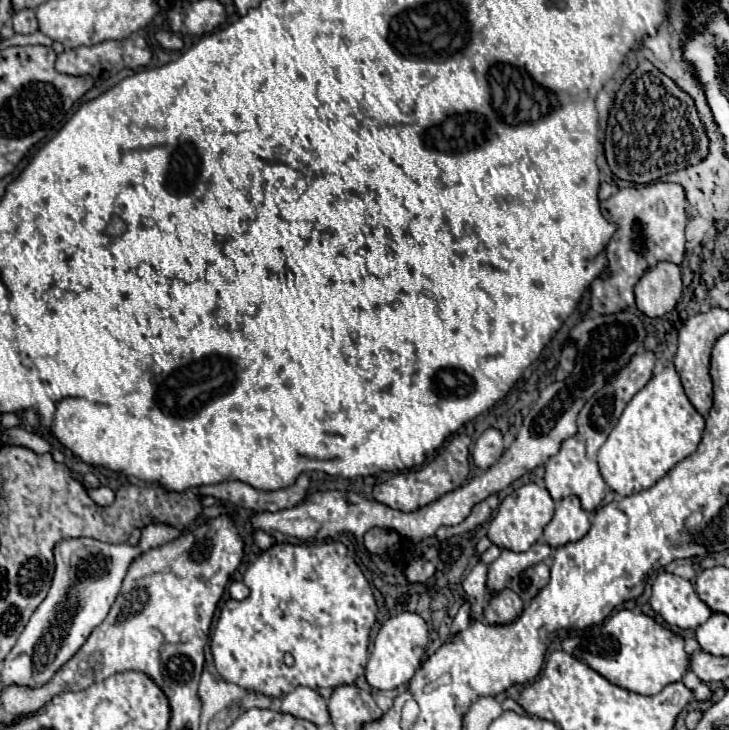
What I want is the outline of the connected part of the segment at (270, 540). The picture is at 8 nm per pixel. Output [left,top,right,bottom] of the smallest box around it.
[254,530,276,550]

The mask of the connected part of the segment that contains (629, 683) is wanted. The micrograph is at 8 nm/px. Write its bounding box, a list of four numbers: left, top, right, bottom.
[562,608,690,694]

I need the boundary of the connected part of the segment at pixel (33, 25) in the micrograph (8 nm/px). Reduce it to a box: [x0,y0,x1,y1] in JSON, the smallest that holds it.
[12,10,38,34]

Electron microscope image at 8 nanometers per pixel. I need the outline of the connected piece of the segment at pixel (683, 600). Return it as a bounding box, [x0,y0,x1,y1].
[652,572,712,630]

